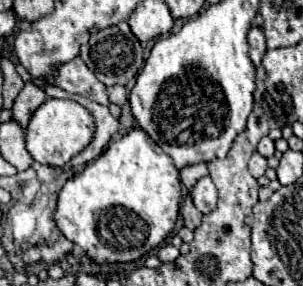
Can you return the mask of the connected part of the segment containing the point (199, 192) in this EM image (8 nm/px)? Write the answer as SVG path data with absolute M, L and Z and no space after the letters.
M208 175L196 181L190 195L192 195L192 201L200 213L210 213L216 207L218 195L216 195L216 187Z

